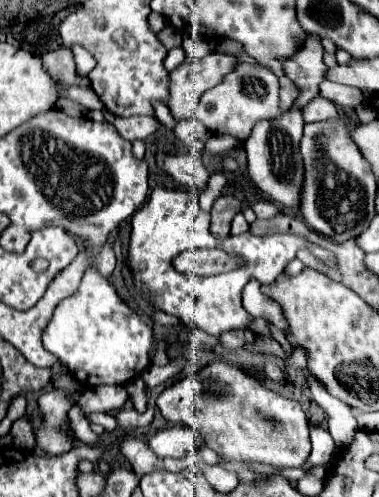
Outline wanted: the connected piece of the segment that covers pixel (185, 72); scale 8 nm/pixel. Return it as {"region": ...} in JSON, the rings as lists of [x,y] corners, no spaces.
{"region":[[[218,52],[204,56],[198,64],[178,66],[176,72],[170,74],[170,86],[168,86],[170,98],[166,100],[172,118],[176,122],[194,118],[200,96],[212,86],[216,86],[234,66],[236,60],[232,56]]]}

